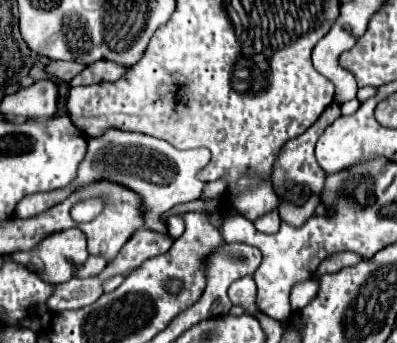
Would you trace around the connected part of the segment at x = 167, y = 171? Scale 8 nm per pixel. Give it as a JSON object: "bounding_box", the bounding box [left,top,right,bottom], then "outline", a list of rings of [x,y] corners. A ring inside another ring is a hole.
{"bounding_box":[16,130,210,232],"outline":[[[108,130],[100,138],[88,138],[88,156],[84,164],[80,164],[80,180],[72,184],[72,188],[64,188],[60,192],[44,192],[44,194],[32,194],[20,200],[16,206],[16,216],[28,218],[44,212],[52,204],[58,204],[78,188],[78,184],[88,184],[96,180],[110,180],[124,184],[138,192],[144,200],[146,206],[146,226],[156,232],[166,232],[164,222],[160,222],[160,216],[166,214],[170,208],[182,202],[192,202],[202,198],[204,184],[198,180],[198,172],[210,162],[210,152],[208,148],[198,148],[198,150],[178,150],[172,144],[152,138],[146,134],[136,134],[136,132],[120,132],[120,130]]]}

